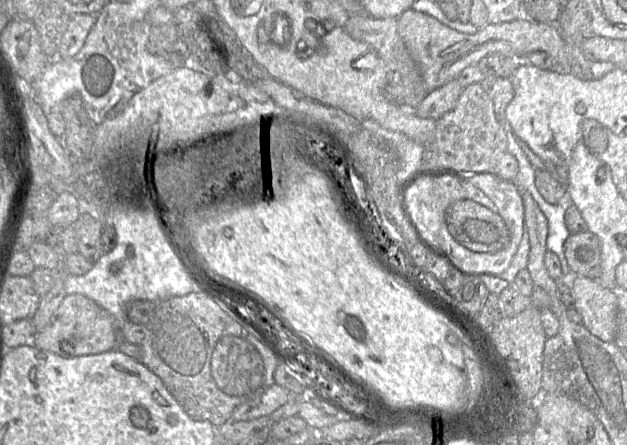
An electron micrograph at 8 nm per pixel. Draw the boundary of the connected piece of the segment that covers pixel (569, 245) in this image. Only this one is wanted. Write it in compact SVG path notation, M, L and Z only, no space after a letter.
M591 231L571 233L564 243L567 264L574 275L598 279L601 272L601 246Z

